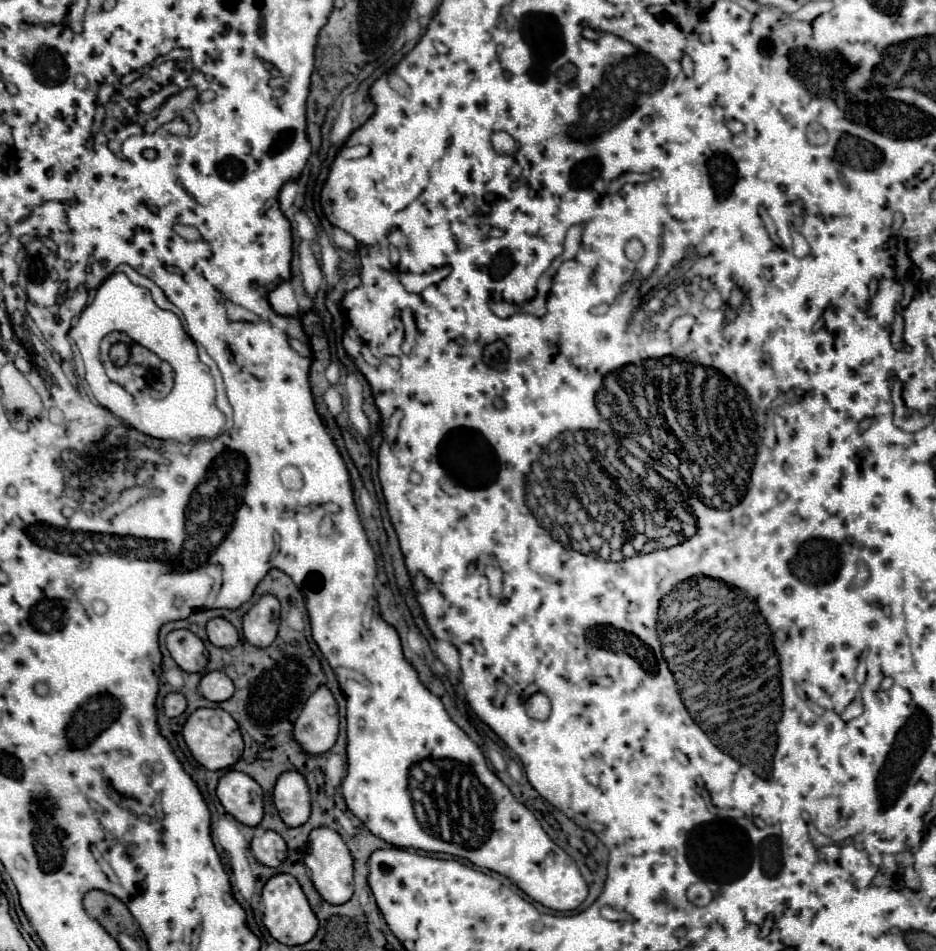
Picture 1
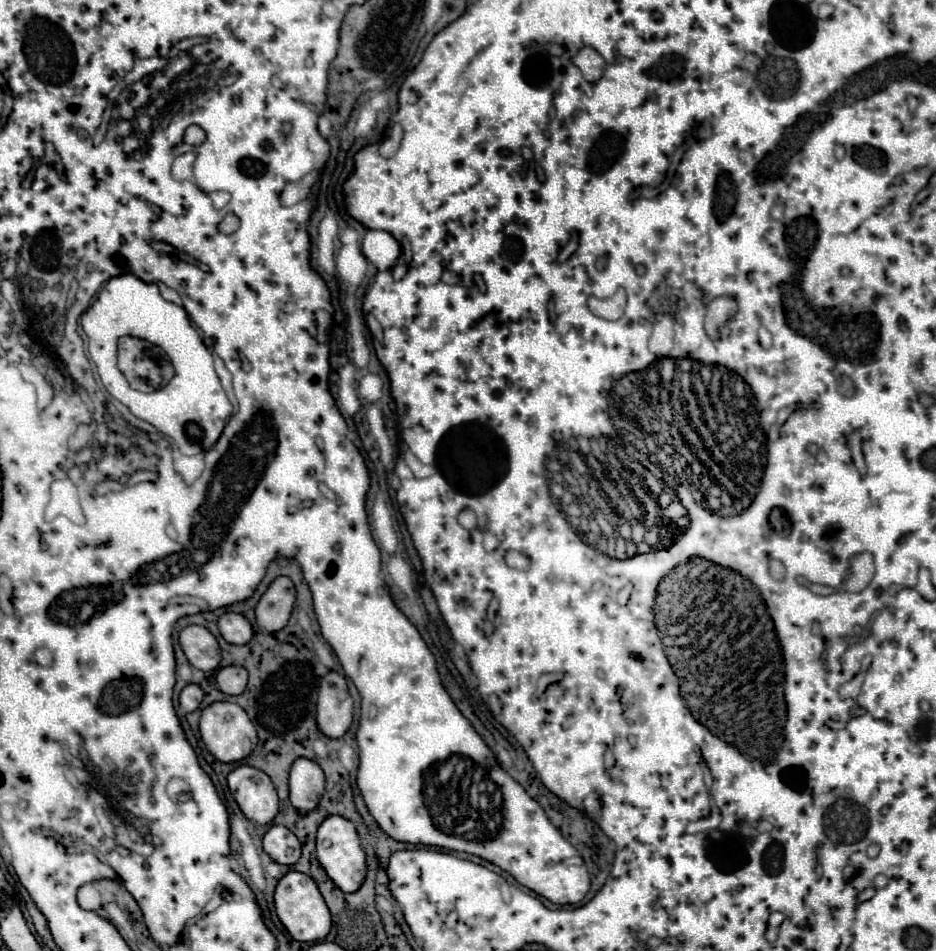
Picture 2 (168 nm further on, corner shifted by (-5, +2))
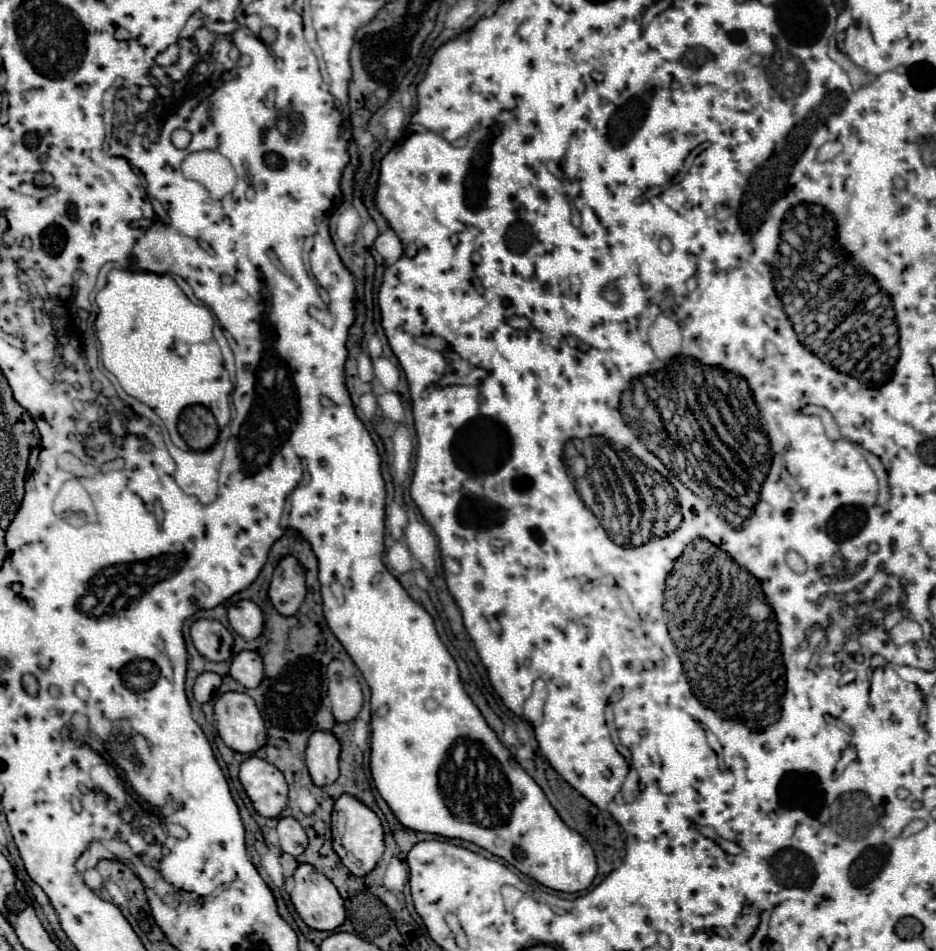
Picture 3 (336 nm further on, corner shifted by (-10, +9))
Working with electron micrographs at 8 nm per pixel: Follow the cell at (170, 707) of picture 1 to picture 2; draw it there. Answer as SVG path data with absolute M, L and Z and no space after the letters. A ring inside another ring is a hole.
M187 684L187 686L183 688L181 696L179 696L179 704L181 704L181 708L183 708L185 712L193 712L193 710L199 708L203 696L205 696L205 692L201 690L201 686L197 686L197 684Z

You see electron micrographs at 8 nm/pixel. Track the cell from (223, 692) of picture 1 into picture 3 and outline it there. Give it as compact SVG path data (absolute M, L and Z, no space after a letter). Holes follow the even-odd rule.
M240 651L230 665L230 677L244 687L258 687L262 675L262 659L256 651Z

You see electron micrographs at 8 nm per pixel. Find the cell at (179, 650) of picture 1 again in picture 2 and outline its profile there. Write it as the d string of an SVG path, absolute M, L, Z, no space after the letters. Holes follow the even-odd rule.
M187 626L179 634L181 648L187 660L205 672L217 670L221 662L221 648L217 638L205 626Z

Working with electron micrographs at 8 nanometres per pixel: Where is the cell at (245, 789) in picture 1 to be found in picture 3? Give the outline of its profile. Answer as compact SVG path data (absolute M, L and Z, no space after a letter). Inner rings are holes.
M248 757L240 765L240 783L250 797L254 809L262 817L278 817L288 801L288 787L284 775L268 761Z

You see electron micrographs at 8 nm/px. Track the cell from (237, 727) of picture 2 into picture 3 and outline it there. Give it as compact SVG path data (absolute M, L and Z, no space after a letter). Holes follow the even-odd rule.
M224 693L214 703L220 739L238 753L254 753L266 743L262 715L246 693Z

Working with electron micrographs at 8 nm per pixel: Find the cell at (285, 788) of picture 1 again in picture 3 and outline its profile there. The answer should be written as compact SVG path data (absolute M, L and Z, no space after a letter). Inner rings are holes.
M316 731L306 747L306 767L318 787L332 785L338 779L338 753L340 745L334 735Z

